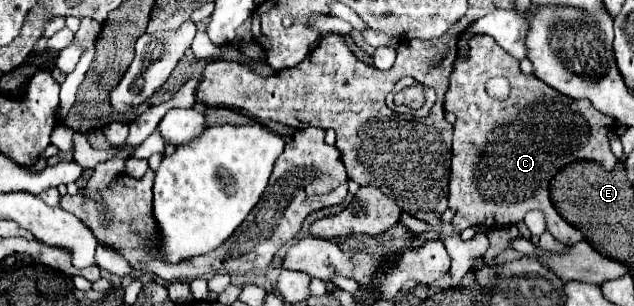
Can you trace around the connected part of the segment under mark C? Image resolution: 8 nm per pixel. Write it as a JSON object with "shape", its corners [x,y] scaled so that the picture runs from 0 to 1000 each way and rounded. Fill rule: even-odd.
{"shape":[[[751,114],[738,134],[738,186],[719,186],[719,219],[707,252],[707,297],[700,317],[700,356],[719,376],[716,402],[716,474],[713,474],[713,565],[710,565],[710,676],[719,683],[713,716],[719,755],[732,755],[751,729],[763,729],[770,742],[814,735],[826,716],[836,683],[852,683],[861,703],[864,755],[886,794],[905,801],[918,788],[918,761],[905,748],[896,722],[890,722],[868,657],[868,592],[877,578],[883,552],[899,539],[902,526],[937,526],[950,539],[956,559],[972,546],[975,513],[962,493],[959,435],[968,408],[965,382],[953,382],[946,363],[934,356],[931,330],[905,330],[899,317],[883,310],[880,297],[858,278],[842,245],[823,245],[820,206],[795,173],[789,147],[770,114]],[[773,252],[798,252],[808,278],[808,304],[798,330],[773,324],[763,278]]]}

